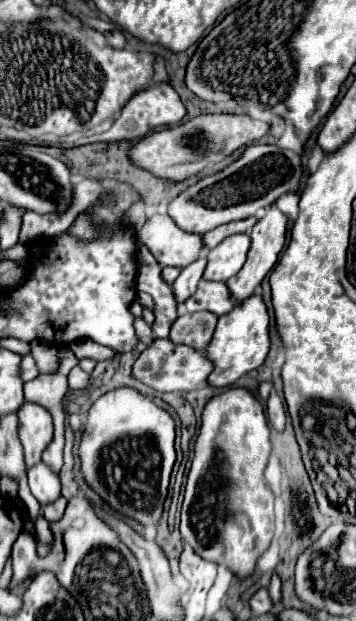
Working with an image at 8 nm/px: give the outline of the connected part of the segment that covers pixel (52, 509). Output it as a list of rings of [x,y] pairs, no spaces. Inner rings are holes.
[[[60,496],[58,500],[54,500],[52,504],[46,504],[44,506],[44,516],[46,516],[46,520],[48,522],[56,522],[56,520],[60,520],[60,516],[64,514],[64,508],[66,508],[66,498],[64,496]]]

